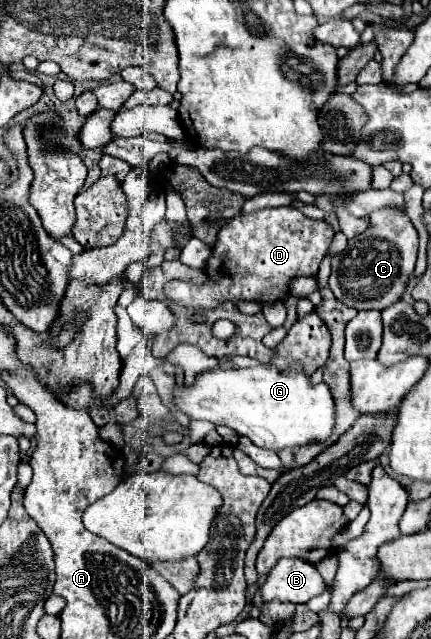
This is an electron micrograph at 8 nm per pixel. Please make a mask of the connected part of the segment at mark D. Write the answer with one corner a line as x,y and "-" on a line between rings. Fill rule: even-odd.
292,206
258,210
246,216
238,214
218,232
218,242
206,266
210,282
204,286
166,286
166,294
178,304
194,308
214,308
222,300
236,302
238,298
264,304
282,300
288,294
288,282
292,278
318,274
332,236
332,226
324,220
312,220

